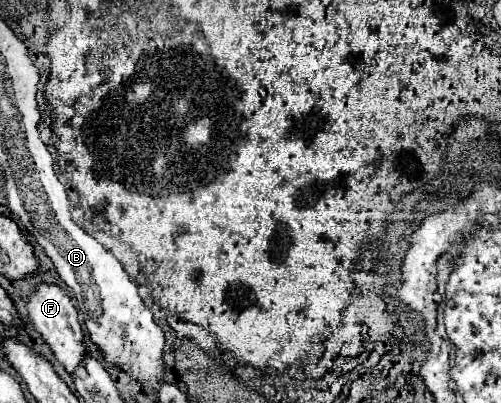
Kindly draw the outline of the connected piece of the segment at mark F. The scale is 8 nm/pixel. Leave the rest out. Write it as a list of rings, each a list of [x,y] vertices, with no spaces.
[[[39,283],[33,291],[33,295],[27,301],[27,309],[29,309],[29,319],[35,325],[35,329],[43,335],[43,339],[47,341],[47,345],[53,349],[57,361],[65,367],[65,371],[71,377],[87,377],[85,367],[81,365],[81,357],[85,355],[87,347],[83,343],[83,331],[81,325],[77,321],[77,309],[71,303],[71,297],[65,289],[57,287],[57,285],[47,285],[47,283]]]

